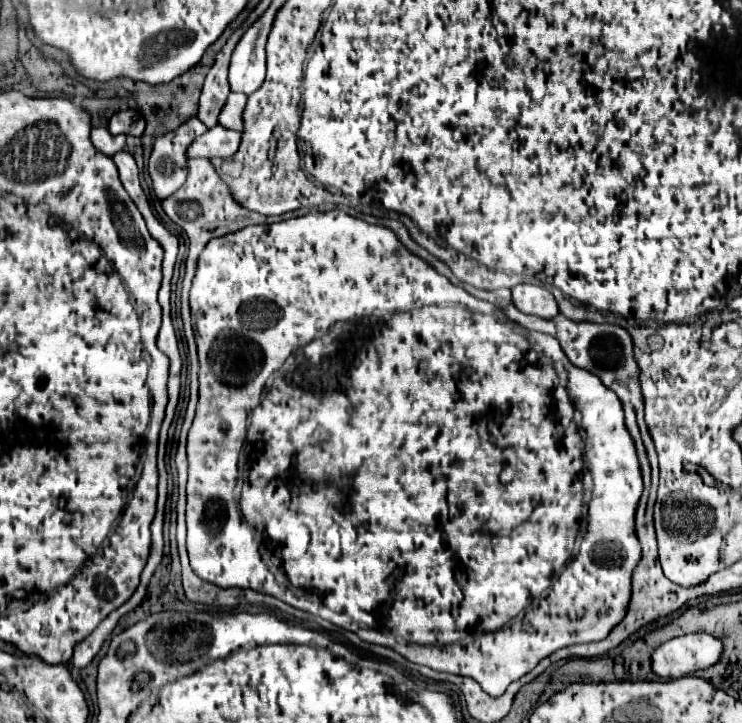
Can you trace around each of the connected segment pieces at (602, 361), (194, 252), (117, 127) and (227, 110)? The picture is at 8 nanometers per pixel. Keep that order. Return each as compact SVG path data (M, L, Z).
M451 276L451 282L465 288L469 294L477 296L477 298L483 298L483 300L489 300L497 306L501 306L507 314L507 318L519 322L521 326L525 326L527 330L537 330L537 332L545 332L545 334L551 334L553 338L559 340L565 356L571 360L571 364L583 368L583 370L589 370L591 374L599 376L601 382L611 388L619 400L623 402L623 408L625 408L625 422L627 422L627 428L629 432L633 434L633 440L635 442L643 442L641 440L641 434L639 434L639 426L637 426L637 418L635 418L635 406L631 404L631 394L629 394L629 386L639 386L639 366L635 362L635 356L633 356L633 342L631 342L631 336L627 334L625 328L617 326L617 324L597 324L597 322L573 322L569 320L567 316L563 314L557 314L555 318L551 320L545 320L545 318L539 318L539 316L529 316L529 314L523 314L515 308L515 304L511 302L511 290L509 288L501 288L501 290L493 290L493 292L487 292L487 290L479 290L471 284L465 284L461 282L459 278Z
M191 158L187 162L187 182L169 198L165 198L163 210L165 214L179 224L187 236L189 236L189 258L187 258L187 278L191 278L195 274L195 266L197 266L197 258L201 254L201 250L207 246L207 242L211 238L223 236L223 234L231 234L237 232L245 226L255 224L251 218L251 212L239 208L239 204L231 198L231 192L227 190L223 178L217 174L217 170L213 168L211 160L205 158Z
M125 108L113 114L113 118L109 120L109 132L111 134L131 134L131 136L141 136L145 130L145 122L143 116L139 114L139 110L133 108Z
M229 94L227 104L223 106L219 114L219 124L229 130L243 130L243 108L245 108L247 96L245 94Z

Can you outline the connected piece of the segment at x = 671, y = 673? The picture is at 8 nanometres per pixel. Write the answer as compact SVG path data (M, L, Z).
M695 632L673 638L653 652L653 672L659 678L681 678L715 666L721 660L723 642L711 634Z

